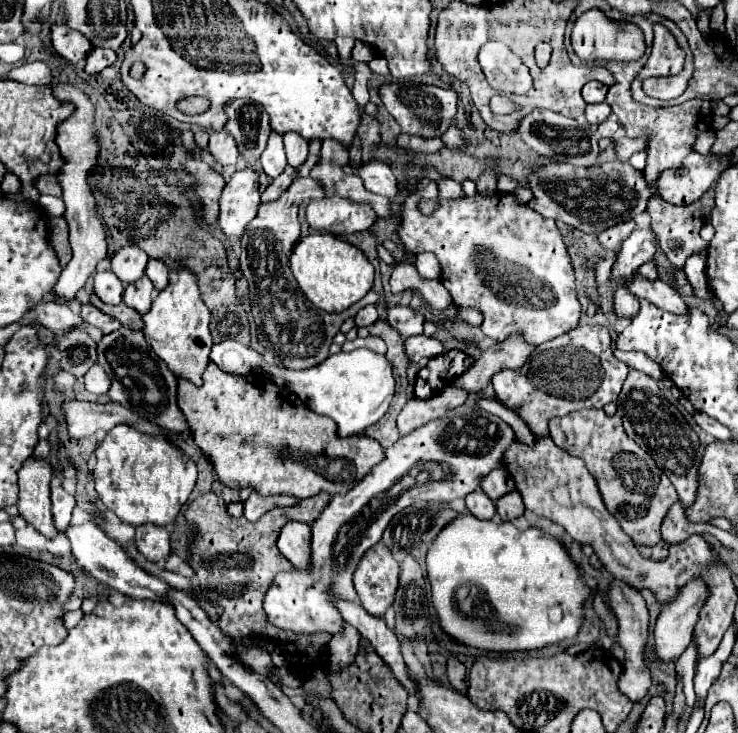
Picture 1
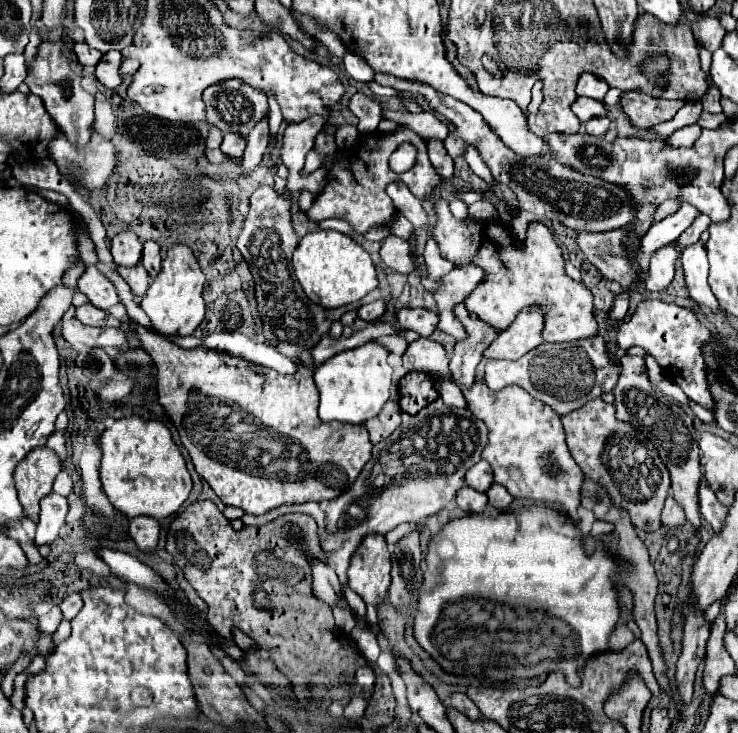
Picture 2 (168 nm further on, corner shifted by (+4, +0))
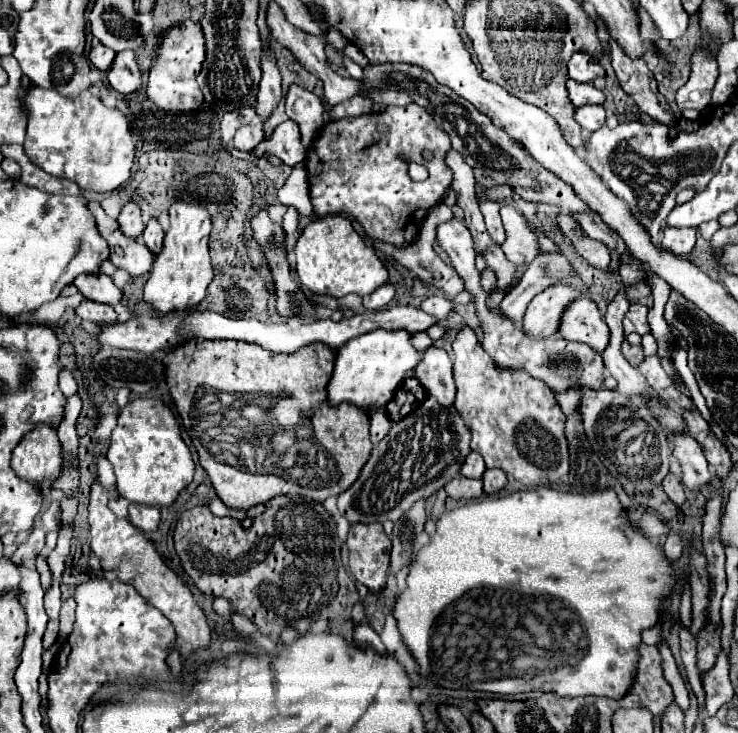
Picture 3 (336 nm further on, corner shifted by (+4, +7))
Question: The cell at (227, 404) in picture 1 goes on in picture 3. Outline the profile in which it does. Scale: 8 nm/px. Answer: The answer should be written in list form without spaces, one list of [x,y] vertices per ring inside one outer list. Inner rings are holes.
[[[189,341],[185,345],[179,345],[177,349],[173,349],[171,353],[167,353],[167,361],[165,361],[165,381],[169,385],[169,395],[177,407],[177,413],[179,413],[179,419],[181,419],[181,425],[185,427],[185,431],[189,433],[197,453],[199,453],[199,463],[201,467],[207,471],[215,491],[219,493],[219,499],[231,507],[231,509],[241,509],[241,511],[247,511],[259,503],[267,503],[271,501],[273,497],[277,495],[301,495],[301,497],[307,497],[311,501],[319,501],[323,503],[327,497],[335,497],[339,495],[341,491],[349,489],[353,485],[353,481],[359,477],[359,471],[361,467],[365,465],[365,461],[369,459],[369,453],[371,453],[371,441],[369,441],[369,417],[367,417],[367,411],[363,409],[357,409],[355,405],[339,405],[339,407],[329,407],[327,405],[327,393],[325,393],[325,385],[333,373],[333,363],[335,363],[335,351],[329,349],[327,345],[323,343],[313,343],[309,347],[303,347],[295,353],[271,353],[267,349],[261,349],[259,345],[253,345],[253,343],[243,343],[243,341]],[[211,393],[263,393],[263,395],[271,395],[271,409],[267,411],[271,415],[271,421],[275,423],[275,433],[273,435],[257,435],[255,439],[241,439],[241,437],[219,437],[219,421],[211,421],[211,417],[195,417],[195,401],[199,401],[199,397],[211,397]]]

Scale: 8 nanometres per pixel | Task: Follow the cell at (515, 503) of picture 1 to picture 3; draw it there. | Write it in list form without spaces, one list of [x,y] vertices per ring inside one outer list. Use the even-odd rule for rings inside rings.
[[[487,469],[483,473],[483,489],[485,489],[487,495],[501,491],[505,487],[505,483],[507,483],[507,477],[501,469]]]

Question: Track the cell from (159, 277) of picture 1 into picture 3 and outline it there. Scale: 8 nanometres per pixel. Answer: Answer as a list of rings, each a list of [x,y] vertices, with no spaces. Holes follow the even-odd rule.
[[[149,219],[145,231],[143,231],[143,243],[149,247],[149,251],[153,255],[157,255],[161,251],[161,245],[163,245],[163,231],[157,223],[157,219]]]

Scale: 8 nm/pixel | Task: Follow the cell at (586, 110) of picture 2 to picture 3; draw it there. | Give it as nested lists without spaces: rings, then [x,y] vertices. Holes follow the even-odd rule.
[[[573,79],[567,81],[567,91],[569,91],[569,99],[575,107],[583,107],[583,105],[603,105],[605,103],[605,95],[603,91],[595,89],[591,83],[577,83]]]

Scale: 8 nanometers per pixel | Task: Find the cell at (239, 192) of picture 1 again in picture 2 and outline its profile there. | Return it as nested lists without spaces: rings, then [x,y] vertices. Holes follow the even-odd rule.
[[[265,116],[249,132],[247,152],[243,154],[243,160],[241,160],[245,170],[253,170],[263,160],[263,152],[267,150],[267,144],[269,144],[269,118]]]

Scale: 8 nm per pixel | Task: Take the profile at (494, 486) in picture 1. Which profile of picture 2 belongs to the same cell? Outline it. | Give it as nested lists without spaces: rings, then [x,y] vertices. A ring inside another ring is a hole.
[[[485,460],[477,462],[477,464],[465,474],[465,482],[467,482],[471,488],[475,488],[477,492],[485,492],[485,490],[493,484],[491,466],[489,466]]]

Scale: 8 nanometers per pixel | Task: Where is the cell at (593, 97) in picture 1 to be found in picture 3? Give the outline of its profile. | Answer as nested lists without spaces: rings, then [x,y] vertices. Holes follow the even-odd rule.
[[[575,53],[569,61],[569,77],[577,83],[593,83],[597,77],[605,77],[605,69],[595,57]]]

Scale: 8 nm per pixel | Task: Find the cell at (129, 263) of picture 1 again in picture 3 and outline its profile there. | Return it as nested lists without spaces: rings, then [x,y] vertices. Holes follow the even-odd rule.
[[[129,201],[129,203],[121,209],[121,213],[119,213],[119,217],[117,217],[117,223],[119,223],[121,233],[123,233],[125,237],[131,237],[131,239],[137,239],[137,237],[143,233],[143,229],[145,229],[145,225],[143,225],[143,221],[141,221],[141,211],[139,211],[139,207],[137,207],[133,201]]]

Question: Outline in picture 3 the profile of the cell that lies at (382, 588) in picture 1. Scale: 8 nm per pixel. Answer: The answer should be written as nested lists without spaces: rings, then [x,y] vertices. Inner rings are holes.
[[[381,523],[351,525],[347,547],[351,575],[371,593],[381,593],[385,589],[391,551],[391,541]]]

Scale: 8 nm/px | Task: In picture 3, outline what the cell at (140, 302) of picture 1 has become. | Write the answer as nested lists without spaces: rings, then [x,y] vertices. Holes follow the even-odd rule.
[[[87,201],[89,211],[95,217],[95,225],[99,235],[109,243],[111,249],[111,263],[117,269],[125,269],[131,277],[141,277],[151,271],[153,255],[139,239],[127,239],[115,219],[109,219],[97,201]]]

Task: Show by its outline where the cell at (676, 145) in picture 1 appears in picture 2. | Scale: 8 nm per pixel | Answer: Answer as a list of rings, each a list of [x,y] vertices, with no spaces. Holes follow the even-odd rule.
[[[625,92],[621,96],[623,112],[631,118],[631,122],[639,128],[651,128],[653,122],[667,122],[675,116],[675,112],[683,106],[679,100],[663,100],[645,94]]]

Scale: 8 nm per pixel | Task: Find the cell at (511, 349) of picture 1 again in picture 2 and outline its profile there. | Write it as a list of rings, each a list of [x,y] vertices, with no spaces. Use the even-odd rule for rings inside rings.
[[[539,304],[527,306],[519,312],[515,322],[499,332],[499,340],[487,348],[483,358],[505,358],[505,360],[519,360],[533,348],[537,348],[543,338],[541,330],[545,324],[543,308]]]

